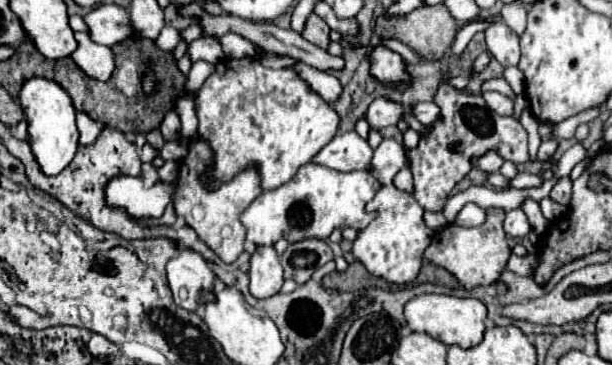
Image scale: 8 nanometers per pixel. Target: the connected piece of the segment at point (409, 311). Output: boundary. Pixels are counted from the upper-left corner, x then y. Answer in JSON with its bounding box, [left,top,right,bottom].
[405,294,487,348]

